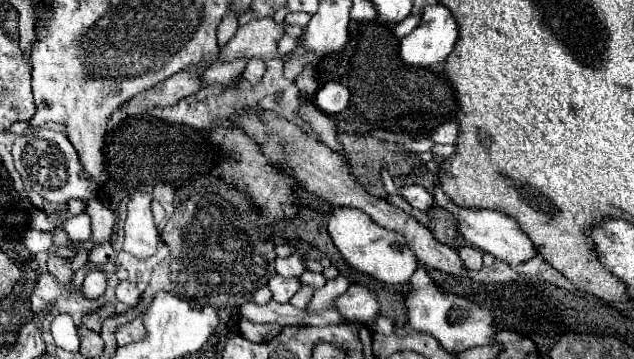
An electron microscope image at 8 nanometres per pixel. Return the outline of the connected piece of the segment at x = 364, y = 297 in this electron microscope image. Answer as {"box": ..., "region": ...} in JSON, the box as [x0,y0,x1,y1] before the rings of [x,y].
{"box":[337,285,379,323],"region":[[[351,285],[349,291],[337,299],[337,311],[347,321],[371,323],[379,317],[379,301],[373,291],[363,285]]]}

